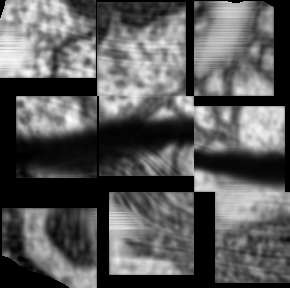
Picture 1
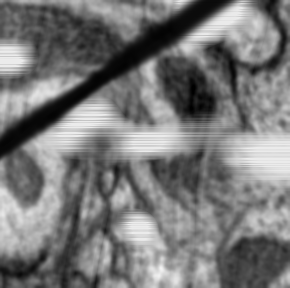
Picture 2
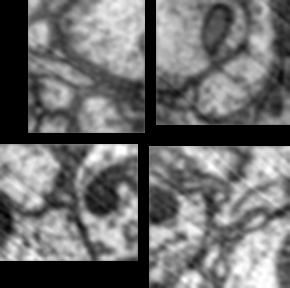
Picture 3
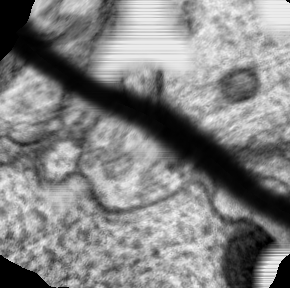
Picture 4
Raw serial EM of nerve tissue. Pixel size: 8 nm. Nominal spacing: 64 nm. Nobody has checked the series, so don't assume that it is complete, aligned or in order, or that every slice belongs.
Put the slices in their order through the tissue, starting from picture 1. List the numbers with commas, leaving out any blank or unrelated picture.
1, 2, 3, 4

